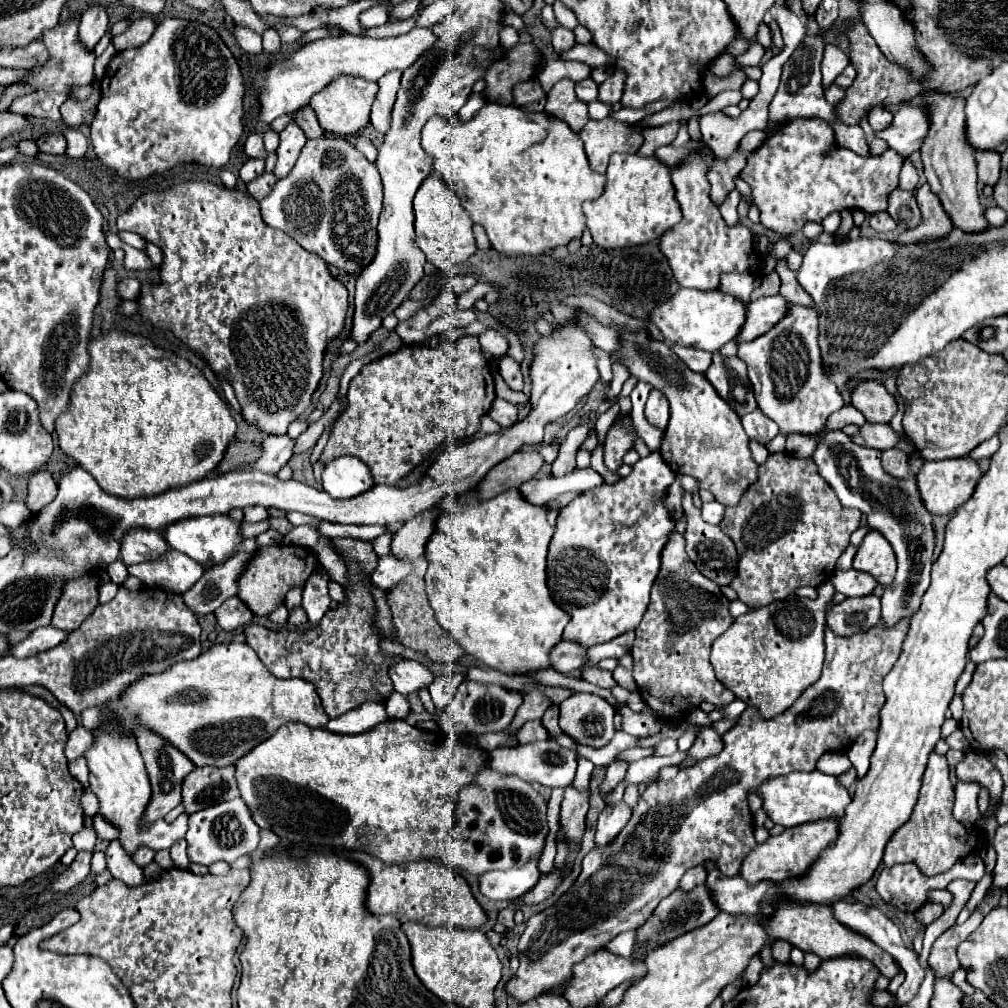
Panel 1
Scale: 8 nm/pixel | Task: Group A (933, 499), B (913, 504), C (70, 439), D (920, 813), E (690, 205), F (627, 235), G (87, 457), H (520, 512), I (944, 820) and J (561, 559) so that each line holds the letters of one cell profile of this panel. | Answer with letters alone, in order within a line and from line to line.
A
B
C G
D I
E
F
H
J

